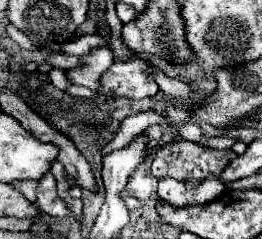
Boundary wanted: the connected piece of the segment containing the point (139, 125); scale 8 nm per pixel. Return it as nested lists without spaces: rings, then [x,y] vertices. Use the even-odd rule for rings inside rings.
[[[149,110],[149,112],[141,112],[141,114],[127,116],[127,118],[121,122],[115,138],[103,148],[103,156],[111,154],[111,152],[115,152],[115,150],[119,150],[119,148],[127,148],[129,140],[135,138],[135,134],[147,130],[147,128],[153,126],[153,124],[163,124],[163,122],[167,122],[167,118],[163,118],[163,116],[159,116],[159,114],[151,112],[151,110]]]

